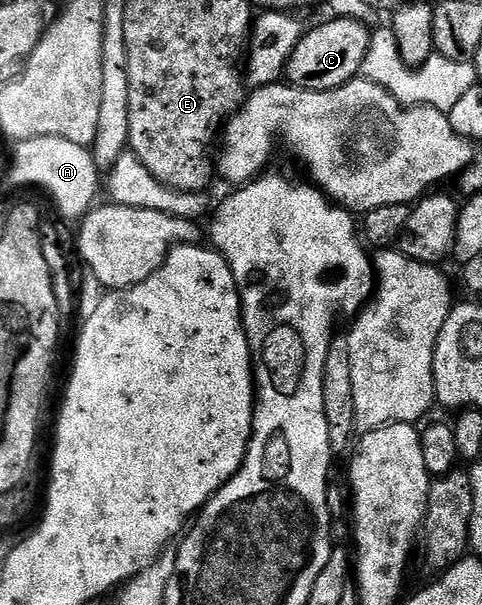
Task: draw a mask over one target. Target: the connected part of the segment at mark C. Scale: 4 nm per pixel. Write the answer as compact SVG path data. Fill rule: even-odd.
M341 17L338 21L325 21L310 28L291 51L291 59L285 68L284 80L303 91L331 91L343 87L361 73L363 59L367 59L371 29Z

